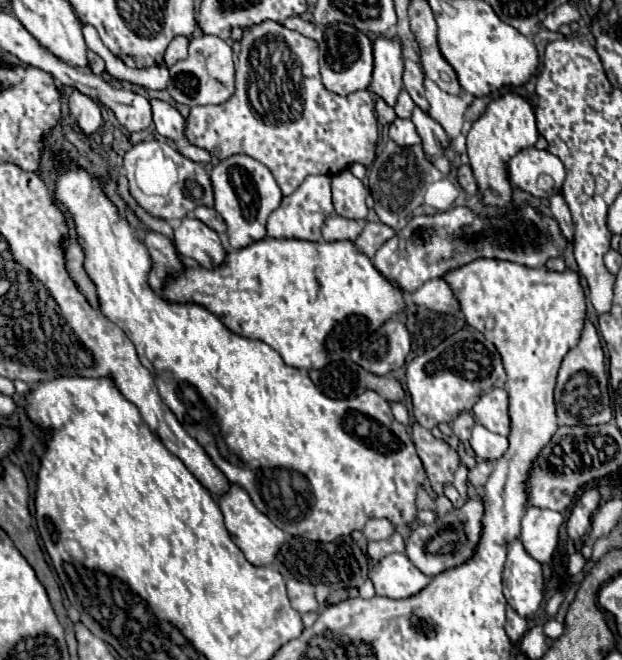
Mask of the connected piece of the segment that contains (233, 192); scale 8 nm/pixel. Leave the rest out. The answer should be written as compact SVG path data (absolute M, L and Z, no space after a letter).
M238 154L222 160L210 172L214 184L214 198L216 198L216 212L224 218L228 230L228 242L234 250L246 248L246 244L258 242L266 238L266 220L274 208L278 208L282 200L282 192L272 176L272 172L260 164L258 160Z

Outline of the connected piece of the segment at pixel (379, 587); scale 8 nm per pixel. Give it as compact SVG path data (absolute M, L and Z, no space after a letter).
M390 554L382 558L370 570L370 580L374 582L378 596L392 600L412 598L432 582L432 578L422 574L406 554Z

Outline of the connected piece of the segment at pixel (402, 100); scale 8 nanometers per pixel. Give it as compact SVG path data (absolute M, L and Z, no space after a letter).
M404 90L400 92L398 104L394 106L394 110L396 110L396 116L398 116L398 118L410 118L410 114L412 114L412 110L414 110L414 102L412 102L412 98L410 98Z

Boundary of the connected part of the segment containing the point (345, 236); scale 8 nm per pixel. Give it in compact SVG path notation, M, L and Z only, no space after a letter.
M338 214L326 218L326 222L322 226L322 236L328 242L332 242L332 240L352 240L354 242L358 238L358 232L362 232L360 222L342 218Z

